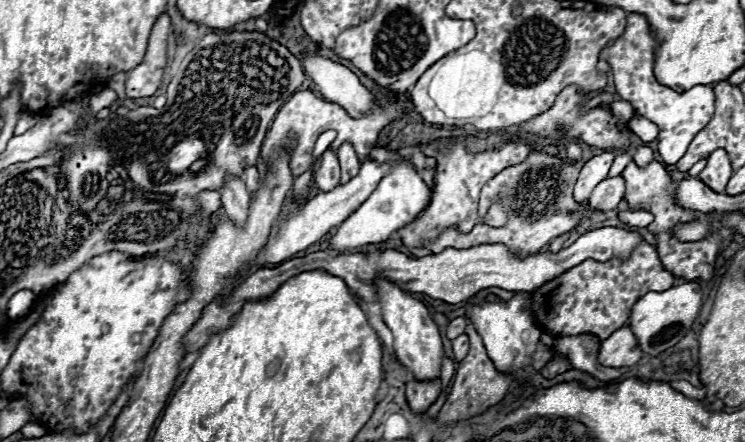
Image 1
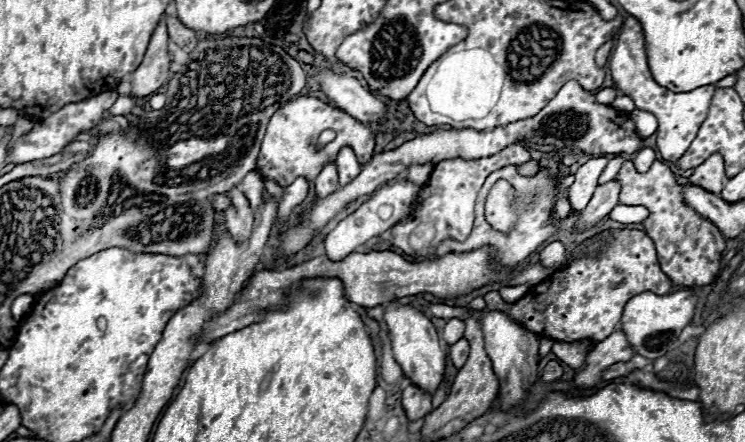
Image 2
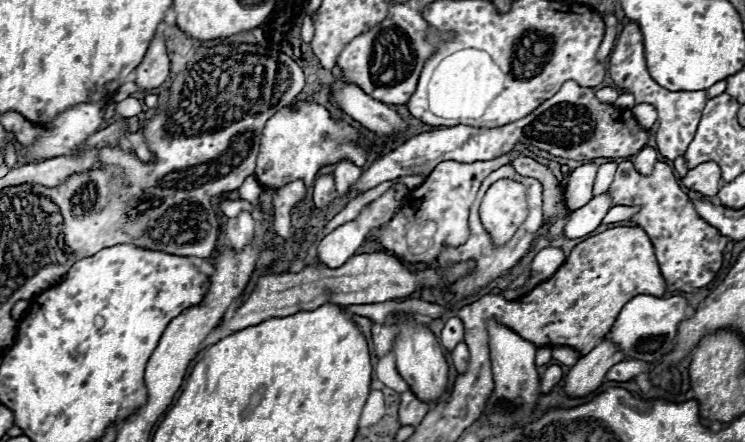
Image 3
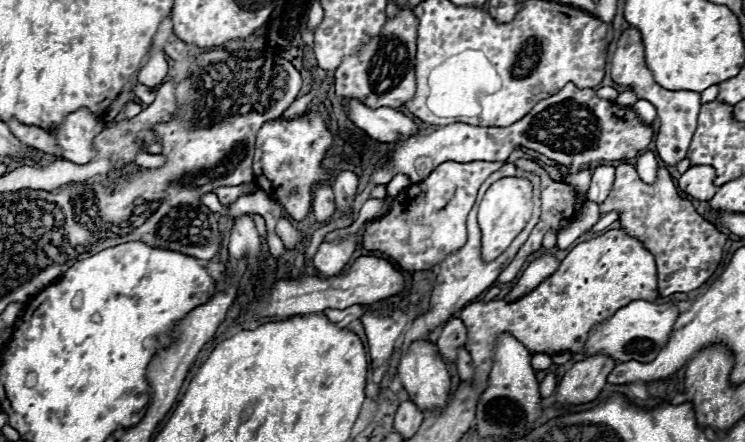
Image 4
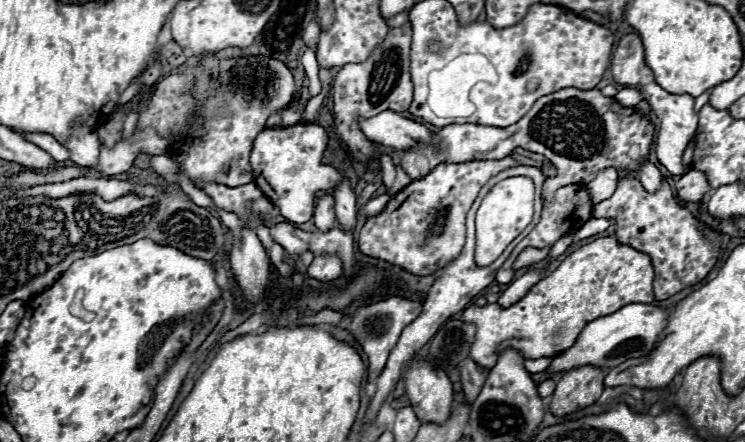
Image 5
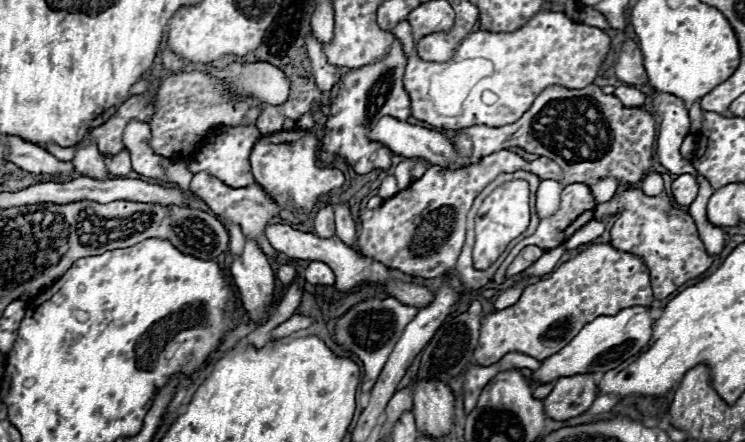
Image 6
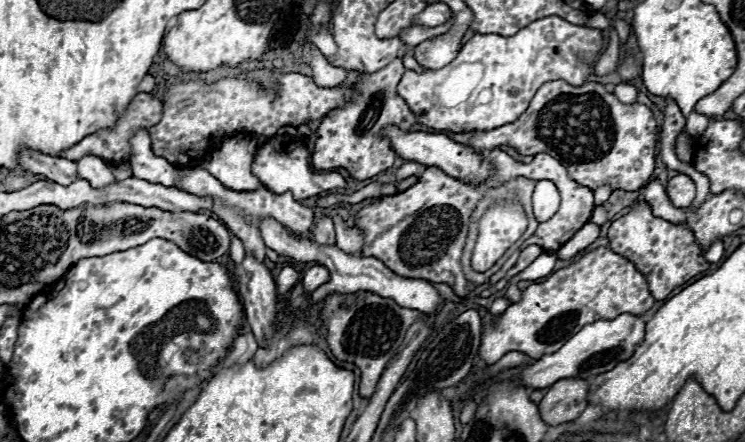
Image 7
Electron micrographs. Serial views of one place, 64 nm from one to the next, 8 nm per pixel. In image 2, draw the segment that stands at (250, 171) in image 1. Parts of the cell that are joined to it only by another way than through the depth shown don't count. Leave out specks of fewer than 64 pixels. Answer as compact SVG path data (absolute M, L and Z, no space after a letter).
M258 170L248 172L242 182L238 184L242 188L242 192L246 194L246 198L250 200L250 206L256 208L262 202L262 192L264 192L264 178L260 176Z

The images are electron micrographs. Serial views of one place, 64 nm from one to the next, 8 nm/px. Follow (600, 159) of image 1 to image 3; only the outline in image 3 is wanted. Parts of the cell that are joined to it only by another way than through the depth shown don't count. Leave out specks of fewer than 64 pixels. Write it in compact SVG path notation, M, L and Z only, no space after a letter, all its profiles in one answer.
M588 162L588 164L578 166L570 174L570 182L566 186L566 204L570 210L578 210L592 200L596 172L598 172L598 164Z

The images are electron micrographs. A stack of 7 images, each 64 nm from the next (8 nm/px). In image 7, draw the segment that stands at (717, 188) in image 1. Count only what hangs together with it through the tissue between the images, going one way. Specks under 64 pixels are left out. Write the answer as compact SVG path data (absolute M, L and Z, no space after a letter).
M678 174L674 176L674 180L668 182L668 196L672 204L678 208L688 208L694 200L694 194L696 194L694 182L686 174Z

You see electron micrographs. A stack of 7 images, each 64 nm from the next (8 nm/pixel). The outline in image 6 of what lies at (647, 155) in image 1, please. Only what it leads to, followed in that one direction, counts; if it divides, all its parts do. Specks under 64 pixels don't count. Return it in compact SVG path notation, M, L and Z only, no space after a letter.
M646 172L640 182L640 188L646 192L646 196L658 196L664 190L662 176L658 172Z

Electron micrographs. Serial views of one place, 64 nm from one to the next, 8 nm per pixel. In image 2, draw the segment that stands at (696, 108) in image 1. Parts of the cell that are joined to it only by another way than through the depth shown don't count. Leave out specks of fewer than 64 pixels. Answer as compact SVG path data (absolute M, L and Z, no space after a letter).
M634 16L626 18L614 48L610 50L610 70L612 70L612 80L614 80L616 88L624 96L630 96L638 110L646 110L656 116L656 120L658 120L658 150L666 162L676 162L686 152L686 148L690 146L690 142L698 134L698 128L706 120L710 100L714 96L714 86L700 86L700 88L694 88L686 94L678 94L678 92L672 92L672 90L656 84L650 74L650 68L648 68L644 30L642 30L642 24Z

